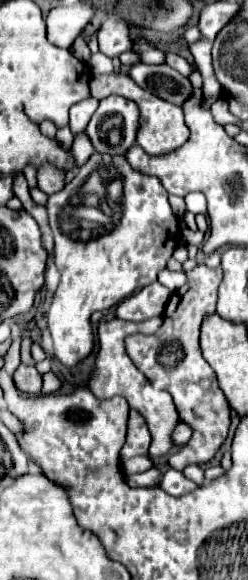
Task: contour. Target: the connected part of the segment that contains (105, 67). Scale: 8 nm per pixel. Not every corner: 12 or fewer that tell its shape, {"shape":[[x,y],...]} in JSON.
{"shape":[[101,52],[91,56],[93,74],[115,72],[113,60]]}

